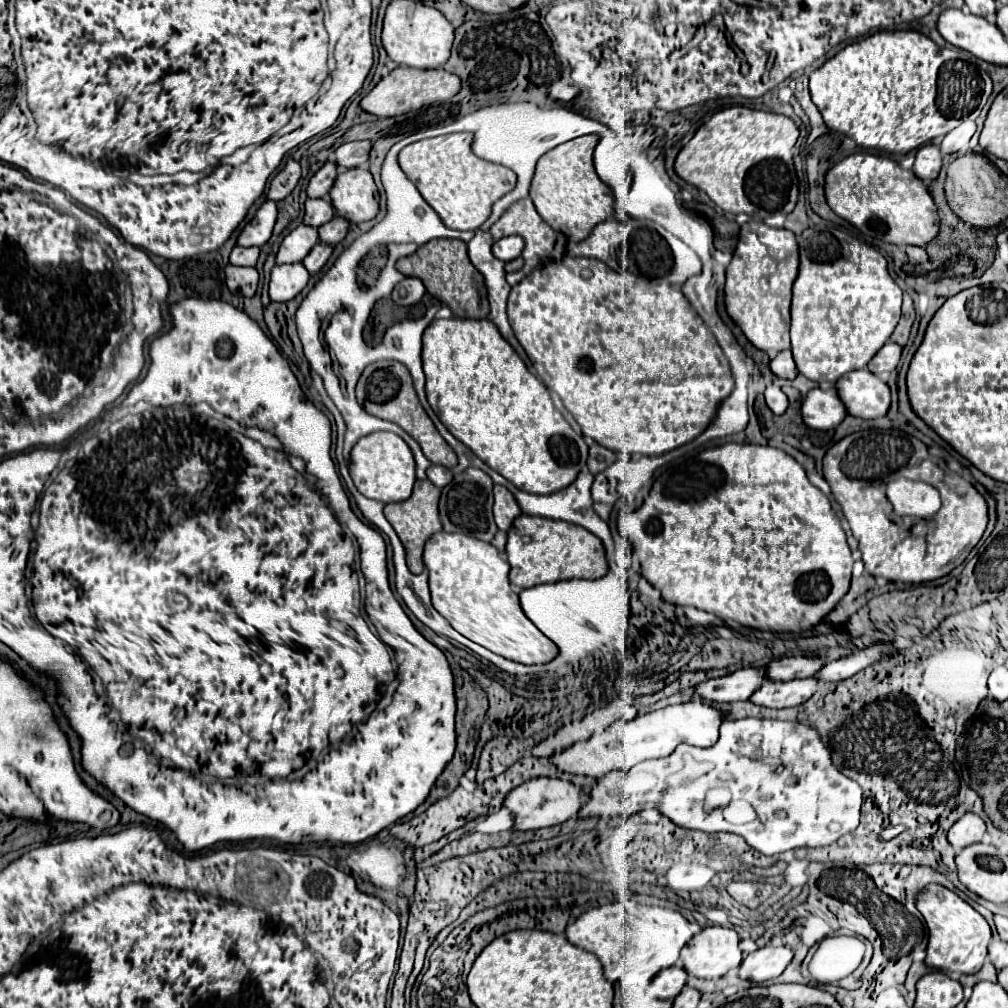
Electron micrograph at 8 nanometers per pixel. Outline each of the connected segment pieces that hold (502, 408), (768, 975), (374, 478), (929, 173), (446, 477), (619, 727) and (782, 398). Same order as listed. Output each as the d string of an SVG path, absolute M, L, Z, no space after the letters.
M434 319L424 331L422 343L428 403L456 439L468 445L488 467L528 493L550 495L576 479L586 465L588 445L554 407L546 385L528 371L526 363L512 351L510 343L498 333L492 321Z
M762 947L750 953L740 965L740 979L764 983L784 973L794 953L788 947Z
M370 433L368 437L360 439L352 449L352 463L350 475L354 485L362 495L382 503L396 503L406 501L412 495L412 487L416 481L416 461L402 437L396 433Z
M926 143L918 149L916 153L916 163L914 163L914 175L918 175L926 185L932 183L942 167L942 155L940 155L940 147L936 147L934 143Z
M430 465L430 469L426 473L428 473L428 479L438 487L444 487L452 481L452 471L442 465Z
M706 701L668 705L650 711L646 715L638 715L632 721L616 721L608 729L594 733L588 741L574 743L572 747L554 755L552 763L568 773L604 777L614 769L628 771L640 761L668 757L680 743L696 747L712 747L718 741L718 727L720 727L720 711L712 709Z
M768 385L766 391L764 391L764 397L766 397L766 403L768 403L768 407L772 409L772 413L782 415L782 413L786 411L786 407L788 407L788 397L784 395L784 391L782 391L780 387Z

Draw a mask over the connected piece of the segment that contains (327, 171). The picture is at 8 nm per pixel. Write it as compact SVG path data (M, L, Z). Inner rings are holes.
M326 161L320 171L308 183L308 197L326 197L338 177L338 165L334 161Z

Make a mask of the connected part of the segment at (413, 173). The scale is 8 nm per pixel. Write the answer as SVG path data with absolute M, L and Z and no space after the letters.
M450 133L410 143L400 151L398 163L444 225L460 231L480 229L490 217L492 205L516 185L516 173L512 169L488 163L472 153L472 133Z

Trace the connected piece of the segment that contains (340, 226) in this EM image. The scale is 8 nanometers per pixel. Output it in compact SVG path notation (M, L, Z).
M334 215L332 221L328 221L328 223L324 223L324 225L318 227L320 241L322 241L322 243L330 243L330 245L340 243L340 241L346 237L348 227L350 227L350 223L348 223L344 217Z

